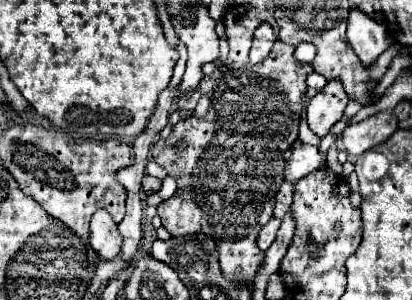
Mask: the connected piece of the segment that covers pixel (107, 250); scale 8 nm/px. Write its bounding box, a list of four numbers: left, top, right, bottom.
[89,211,121,261]

